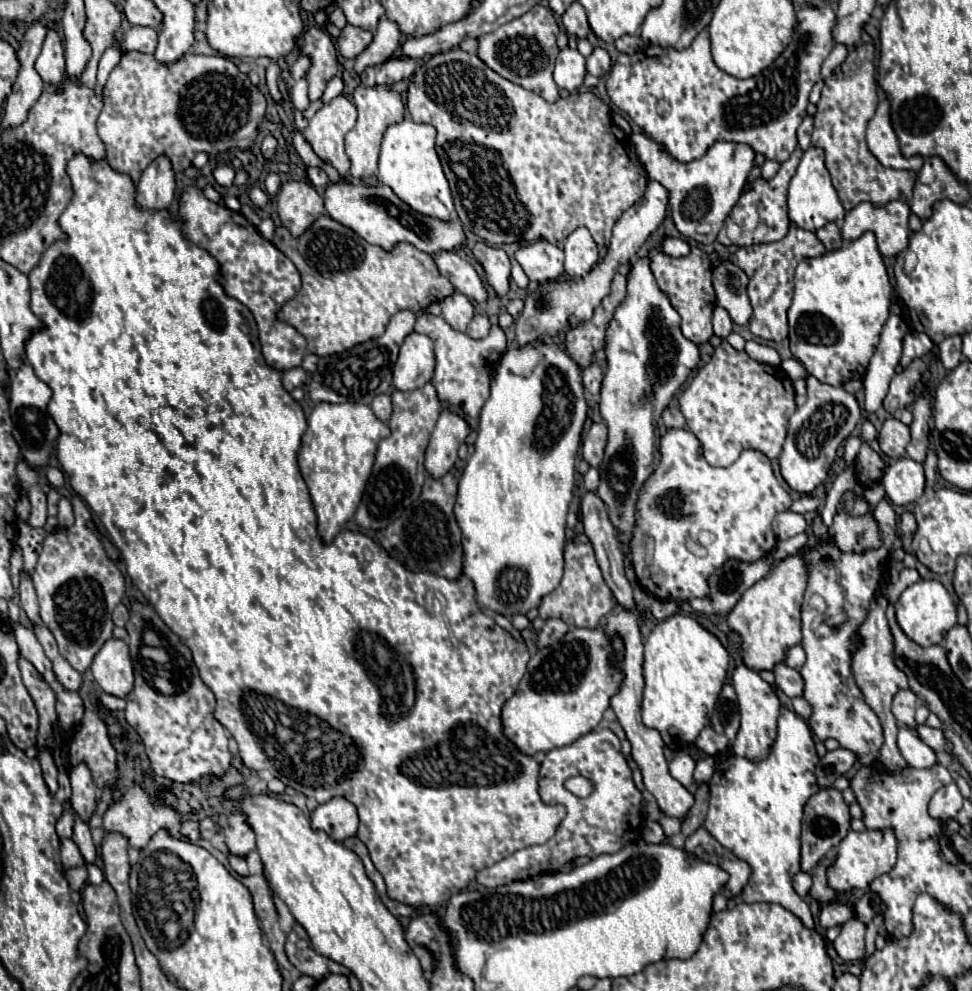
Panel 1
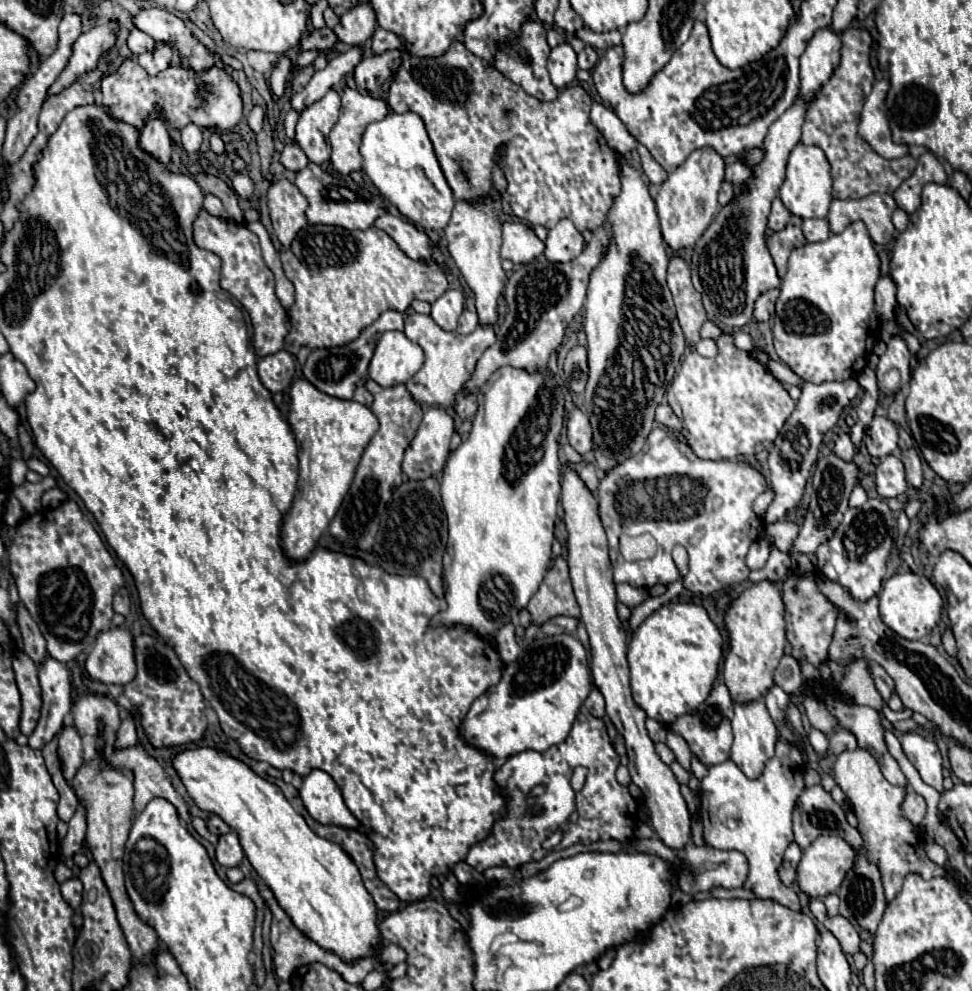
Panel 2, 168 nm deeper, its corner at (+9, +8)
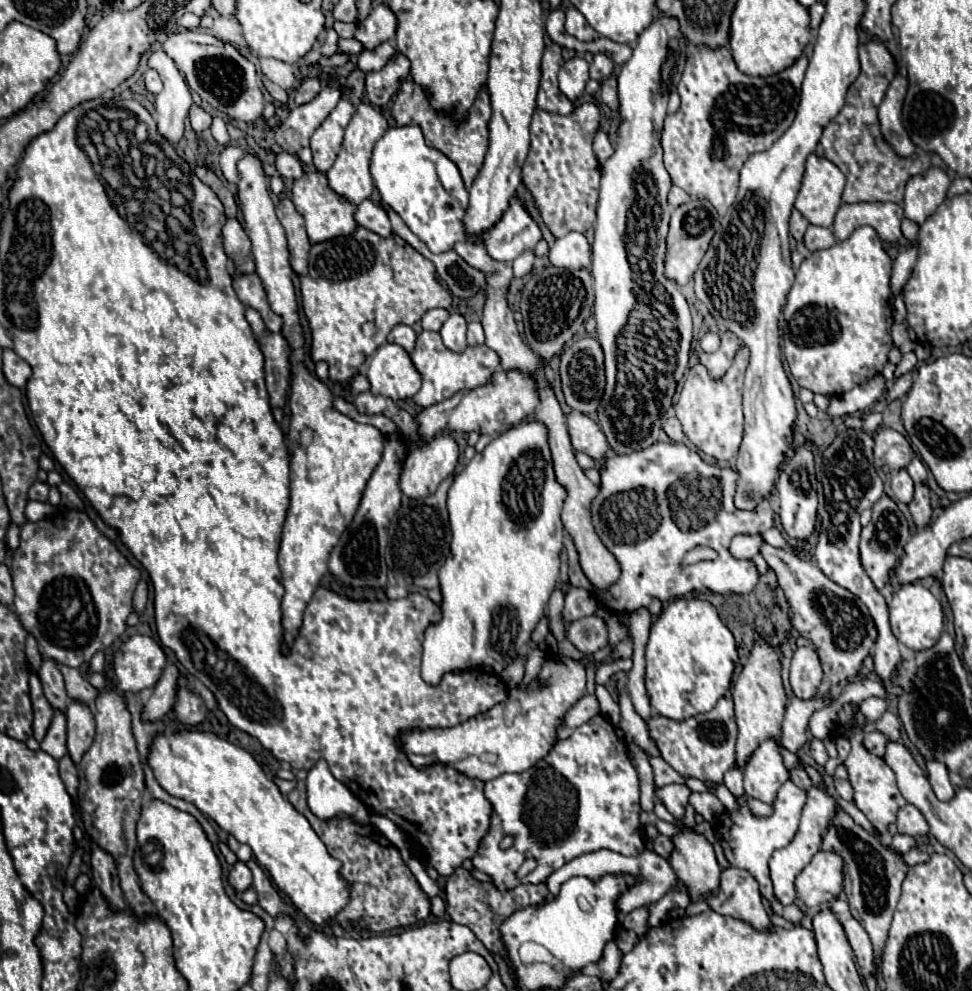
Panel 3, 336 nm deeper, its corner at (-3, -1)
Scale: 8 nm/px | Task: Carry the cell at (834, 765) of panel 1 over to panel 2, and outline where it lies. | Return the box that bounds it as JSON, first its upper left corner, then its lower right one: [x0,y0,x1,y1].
[827,730,857,756]

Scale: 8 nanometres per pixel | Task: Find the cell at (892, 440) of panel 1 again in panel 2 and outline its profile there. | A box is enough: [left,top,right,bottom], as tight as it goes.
[865,416,897,458]

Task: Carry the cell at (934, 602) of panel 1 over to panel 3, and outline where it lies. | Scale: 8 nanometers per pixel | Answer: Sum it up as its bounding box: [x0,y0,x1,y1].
[889,583,943,651]

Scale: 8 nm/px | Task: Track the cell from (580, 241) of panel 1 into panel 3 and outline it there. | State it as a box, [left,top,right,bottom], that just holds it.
[549,231,591,271]

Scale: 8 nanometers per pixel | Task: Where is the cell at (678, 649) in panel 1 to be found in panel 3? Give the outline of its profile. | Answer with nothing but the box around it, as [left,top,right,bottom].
[647,599,739,721]

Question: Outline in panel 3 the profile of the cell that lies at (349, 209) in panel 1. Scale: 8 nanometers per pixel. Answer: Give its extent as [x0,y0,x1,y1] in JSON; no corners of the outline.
[291,171,357,245]

